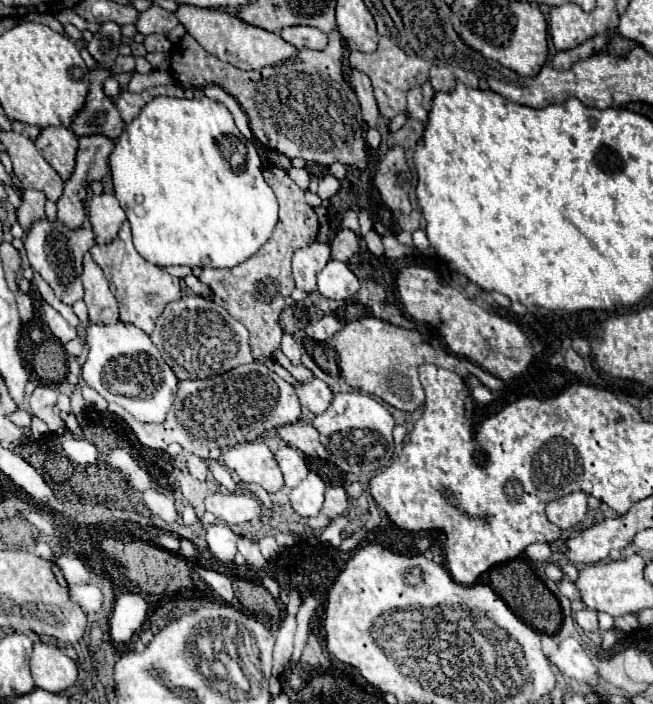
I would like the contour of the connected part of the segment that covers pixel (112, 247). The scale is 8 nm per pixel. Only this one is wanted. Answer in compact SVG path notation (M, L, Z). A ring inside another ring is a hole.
M127 221L123 223L117 239L113 239L109 245L93 245L89 249L89 253L91 253L93 261L105 273L105 279L111 287L111 293L115 295L115 299L119 303L121 321L139 325L139 329L143 329L147 335L153 333L155 321L163 313L165 305L169 301L181 299L179 277L173 277L173 275L161 271L157 265L151 265L149 261L145 261L137 253L137 249L133 247L133 241L131 241L131 227Z

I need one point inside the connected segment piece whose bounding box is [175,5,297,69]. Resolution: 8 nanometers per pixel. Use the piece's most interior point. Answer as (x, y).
(224, 35)

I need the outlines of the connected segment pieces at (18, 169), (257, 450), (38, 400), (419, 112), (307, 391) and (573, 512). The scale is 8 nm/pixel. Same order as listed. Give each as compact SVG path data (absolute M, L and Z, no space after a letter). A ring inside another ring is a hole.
M1 133L1 141L9 149L13 171L19 177L23 189L41 189L49 201L59 201L65 181L59 173L39 155L33 141L21 133Z
M241 443L223 453L223 463L235 471L241 481L257 483L269 493L283 487L279 465L265 443Z
M39 385L33 391L33 395L29 397L29 411L31 411L31 415L35 415L41 421L45 421L51 431L57 431L57 429L65 427L61 417L55 415L55 411L53 411L55 403L57 403L57 391L53 387L47 387L47 385Z
M415 87L407 93L407 111L413 119L427 121L427 107L423 105L423 95L421 95L419 87Z
M313 379L311 383L299 383L295 387L297 395L299 395L299 401L301 405L305 405L311 413L319 415L323 411L329 409L331 401L333 401L333 393L331 389L327 387L327 383L323 383L321 379Z
M581 491L563 495L555 501L549 501L545 505L545 513L547 513L547 519L555 523L559 529L569 529L583 521L587 513L587 495Z

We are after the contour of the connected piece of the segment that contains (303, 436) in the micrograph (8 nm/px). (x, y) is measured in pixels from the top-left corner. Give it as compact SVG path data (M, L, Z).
M291 423L291 425L283 425L277 429L277 435L289 445L289 447L297 447L299 451L303 451L309 457L321 457L321 459L329 459L329 453L325 451L325 447L319 441L319 431L311 425L311 423Z

